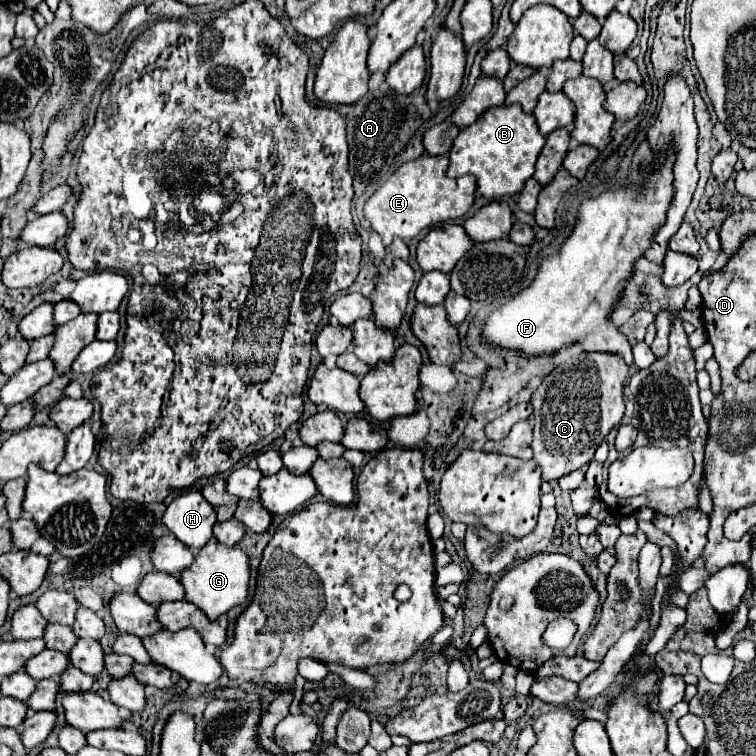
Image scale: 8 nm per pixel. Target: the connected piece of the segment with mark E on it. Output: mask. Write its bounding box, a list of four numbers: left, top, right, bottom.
[365,154,475,246]

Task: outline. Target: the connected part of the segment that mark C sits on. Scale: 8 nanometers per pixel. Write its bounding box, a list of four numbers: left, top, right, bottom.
[531,352,629,480]

